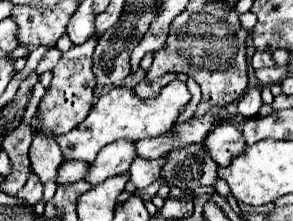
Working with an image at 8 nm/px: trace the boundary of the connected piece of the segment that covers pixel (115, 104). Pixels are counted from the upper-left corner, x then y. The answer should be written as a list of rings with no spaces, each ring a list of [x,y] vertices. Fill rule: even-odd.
[[[174,79],[172,83],[164,85],[160,93],[152,99],[140,99],[134,89],[130,87],[114,87],[108,93],[104,93],[98,103],[92,107],[90,115],[70,133],[64,133],[58,137],[58,143],[62,147],[64,159],[74,161],[88,161],[92,163],[98,155],[98,151],[118,139],[128,139],[128,141],[140,141],[146,137],[160,137],[168,133],[178,115],[184,111],[184,107],[190,103],[190,91],[184,81]]]

